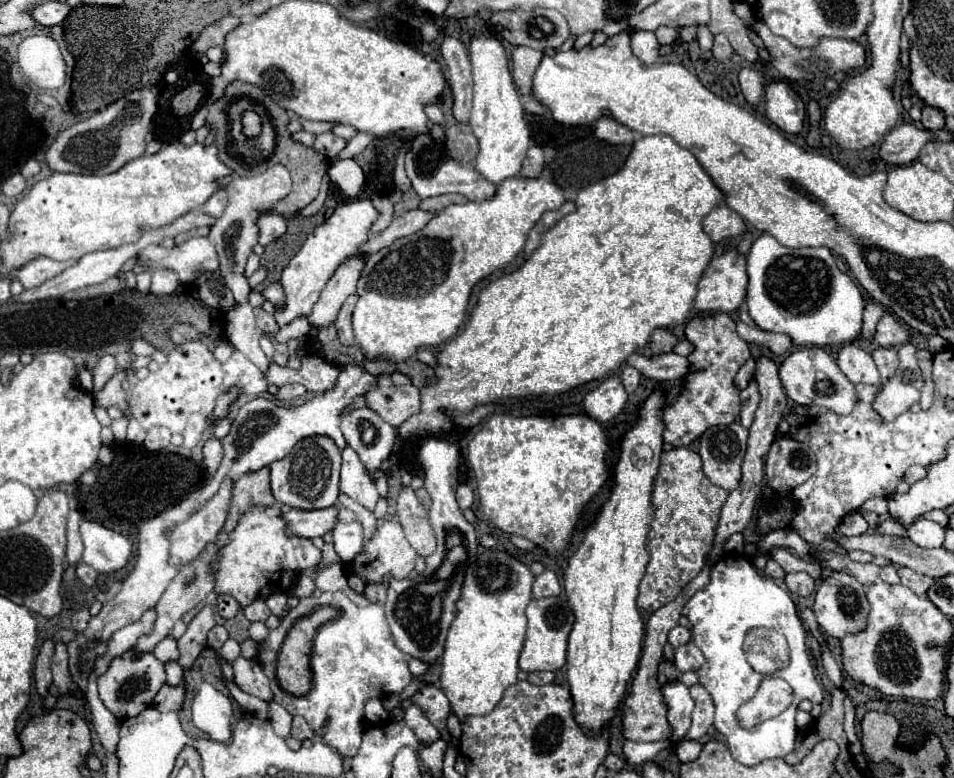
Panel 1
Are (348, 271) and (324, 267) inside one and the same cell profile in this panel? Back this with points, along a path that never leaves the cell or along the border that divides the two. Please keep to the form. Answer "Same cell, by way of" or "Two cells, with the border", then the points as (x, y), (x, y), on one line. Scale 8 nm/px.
Two cells, with the border (309, 318), (315, 302), (319, 299), (323, 288), (333, 277), (337, 268), (345, 260), (356, 256)

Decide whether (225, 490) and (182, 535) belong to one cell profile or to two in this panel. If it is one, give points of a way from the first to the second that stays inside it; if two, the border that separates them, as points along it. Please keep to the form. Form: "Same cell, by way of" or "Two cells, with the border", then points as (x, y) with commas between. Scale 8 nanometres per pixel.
Same cell, by way of (205, 510)

